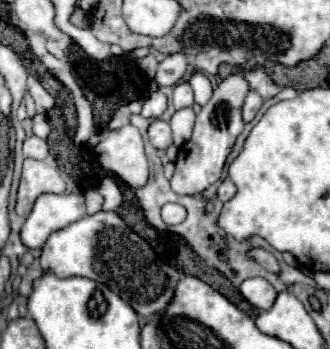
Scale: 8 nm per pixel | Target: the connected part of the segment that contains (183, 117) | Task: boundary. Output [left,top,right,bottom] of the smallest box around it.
[171,108,195,146]

